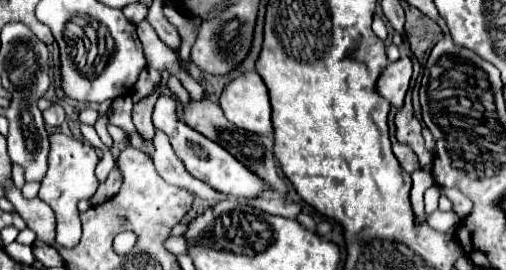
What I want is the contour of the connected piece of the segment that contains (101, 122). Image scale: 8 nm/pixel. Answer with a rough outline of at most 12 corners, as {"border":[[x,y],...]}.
{"border":[[98,115],[94,123],[106,147],[112,147],[112,137],[108,133],[108,117]]}

